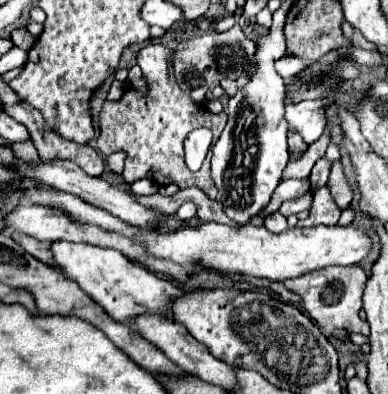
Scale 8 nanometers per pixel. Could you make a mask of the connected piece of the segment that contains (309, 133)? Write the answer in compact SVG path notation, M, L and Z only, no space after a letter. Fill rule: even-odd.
M286 100L286 122L288 128L298 132L306 144L312 144L324 132L326 120L320 100L306 100L306 102L290 102Z

